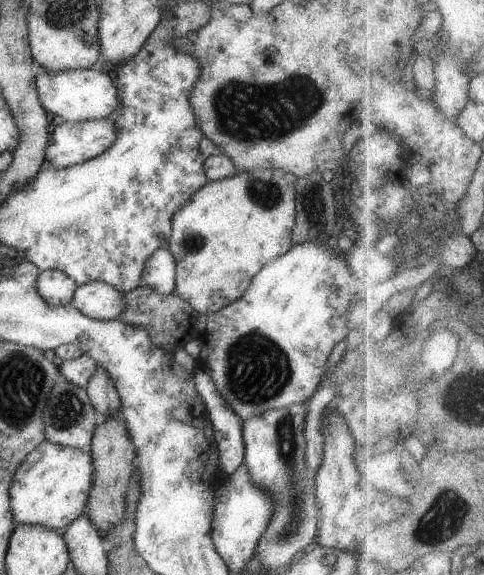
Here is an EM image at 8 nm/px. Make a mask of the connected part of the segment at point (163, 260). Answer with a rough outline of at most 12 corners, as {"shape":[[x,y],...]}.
{"shape":[[167,247],[151,254],[142,285],[174,293],[176,263]]}

